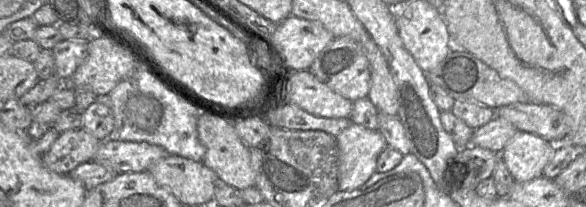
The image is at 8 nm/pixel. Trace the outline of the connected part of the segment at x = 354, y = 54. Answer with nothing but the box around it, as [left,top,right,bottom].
[309,37,370,102]

